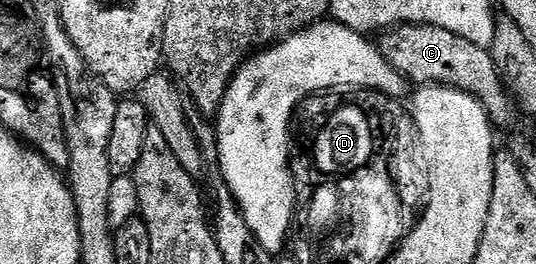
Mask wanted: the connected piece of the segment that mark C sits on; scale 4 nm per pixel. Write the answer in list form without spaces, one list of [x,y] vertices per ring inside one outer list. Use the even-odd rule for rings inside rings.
[[[406,22],[385,29],[379,38],[382,56],[386,56],[389,64],[402,77],[407,78],[409,83],[449,86],[466,92],[480,101],[497,127],[507,124],[510,95],[498,76],[498,68],[494,68],[491,49],[478,48],[478,44],[470,44],[470,40],[465,40],[454,32],[446,32],[446,28],[438,28],[425,22]]]

